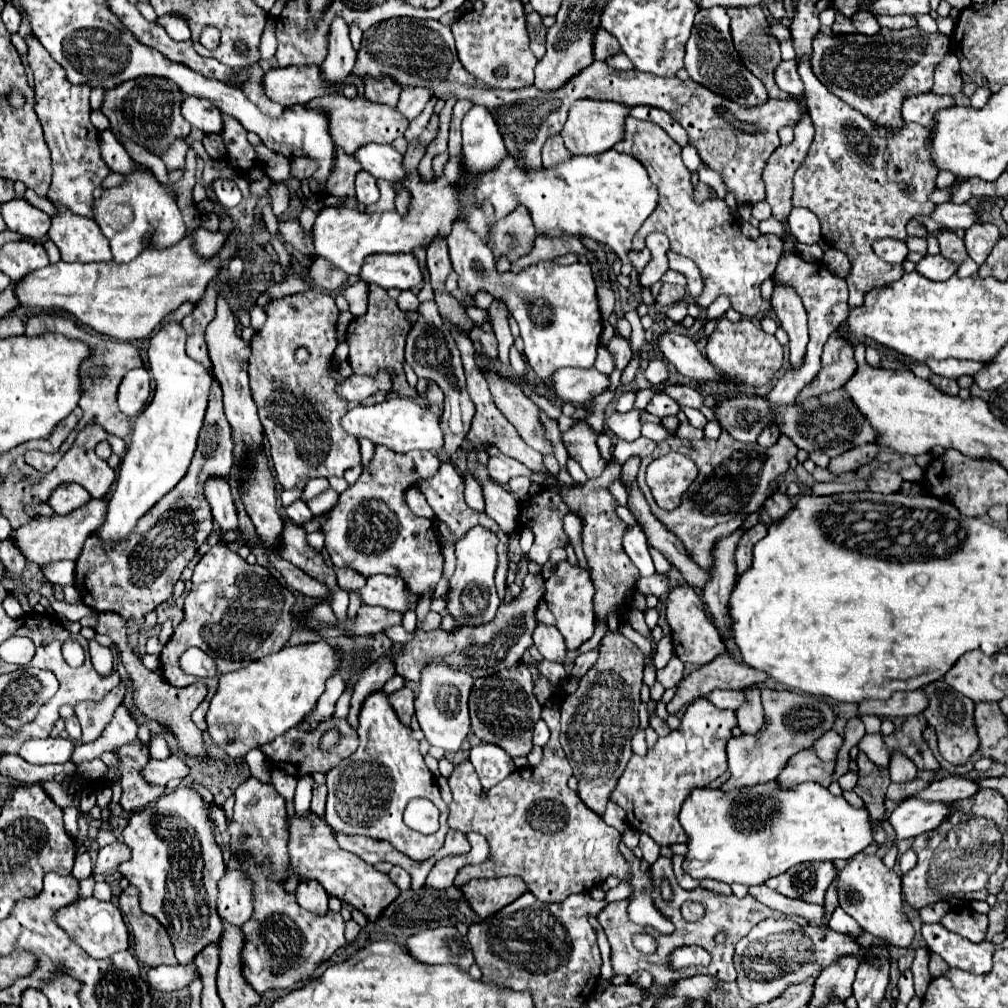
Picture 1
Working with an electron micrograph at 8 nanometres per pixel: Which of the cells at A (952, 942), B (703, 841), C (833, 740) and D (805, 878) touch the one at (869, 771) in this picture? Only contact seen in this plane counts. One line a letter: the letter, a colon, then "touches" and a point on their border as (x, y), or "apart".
A: apart
B: touches (868, 813)
C: apart
D: apart

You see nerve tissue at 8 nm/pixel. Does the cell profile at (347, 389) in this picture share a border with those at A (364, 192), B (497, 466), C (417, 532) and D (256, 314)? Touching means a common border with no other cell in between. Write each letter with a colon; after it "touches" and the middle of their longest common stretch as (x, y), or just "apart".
A: apart
B: apart
C: apart
D: apart

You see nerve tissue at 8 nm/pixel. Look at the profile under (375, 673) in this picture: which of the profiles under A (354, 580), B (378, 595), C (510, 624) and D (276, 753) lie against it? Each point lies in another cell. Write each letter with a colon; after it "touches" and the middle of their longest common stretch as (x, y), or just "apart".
A: apart
B: apart
C: touches (393, 663)
D: touches (350, 724)

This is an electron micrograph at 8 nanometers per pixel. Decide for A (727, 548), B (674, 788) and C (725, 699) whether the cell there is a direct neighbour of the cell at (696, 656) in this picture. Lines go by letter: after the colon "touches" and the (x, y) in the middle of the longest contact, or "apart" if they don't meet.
A: touches (719, 632)
B: apart
C: apart

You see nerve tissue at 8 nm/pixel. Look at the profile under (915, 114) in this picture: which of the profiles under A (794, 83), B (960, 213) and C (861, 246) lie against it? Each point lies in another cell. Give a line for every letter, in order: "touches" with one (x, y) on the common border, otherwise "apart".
A: apart
B: apart
C: touches (918, 123)

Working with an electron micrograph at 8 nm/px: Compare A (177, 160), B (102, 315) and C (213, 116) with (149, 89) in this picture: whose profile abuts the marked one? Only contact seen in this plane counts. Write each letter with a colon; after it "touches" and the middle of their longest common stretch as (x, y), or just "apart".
A: touches (171, 142)
B: touches (138, 144)
C: touches (182, 114)

